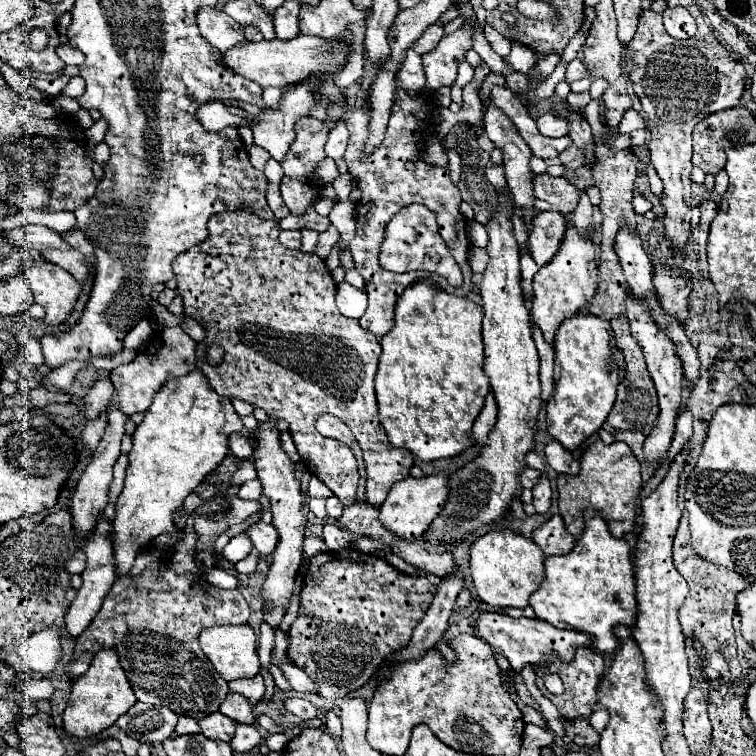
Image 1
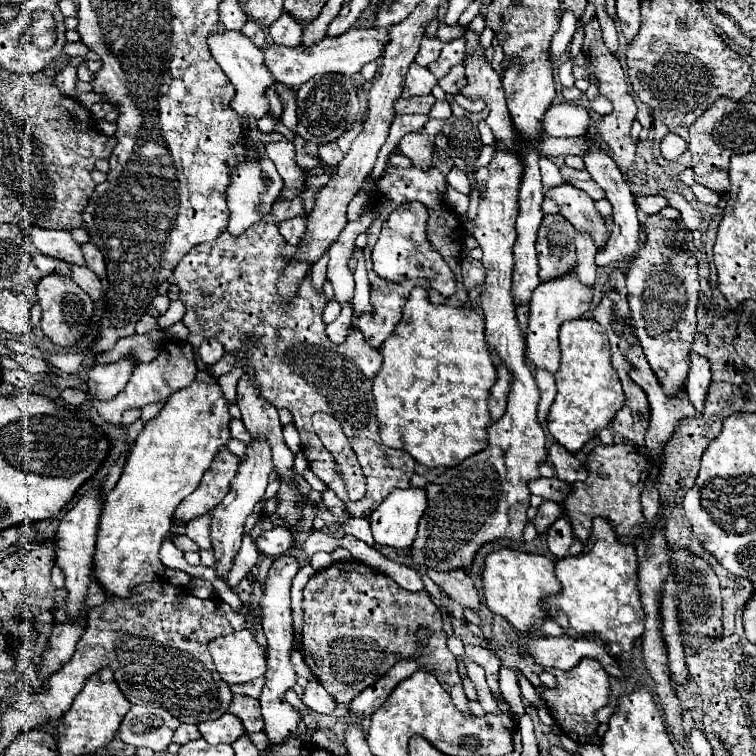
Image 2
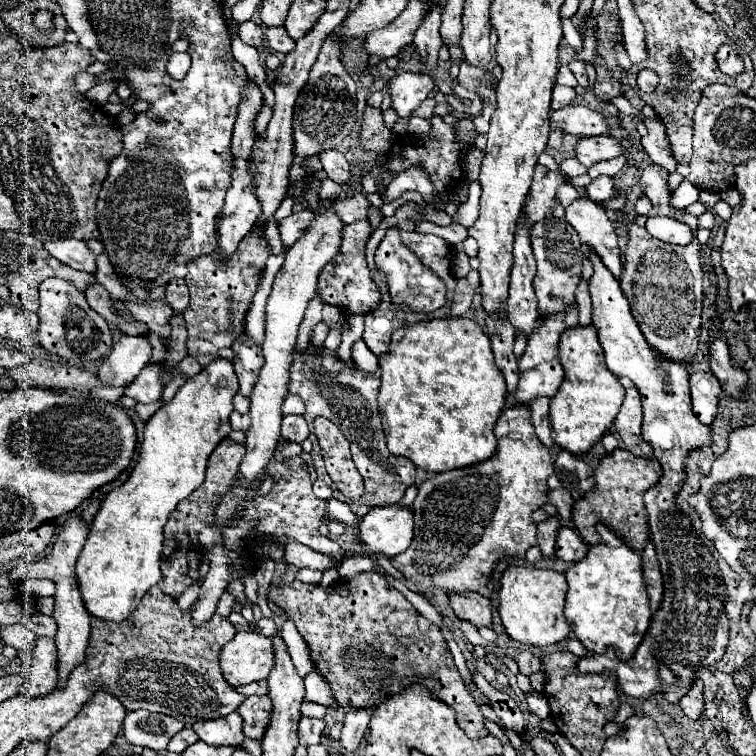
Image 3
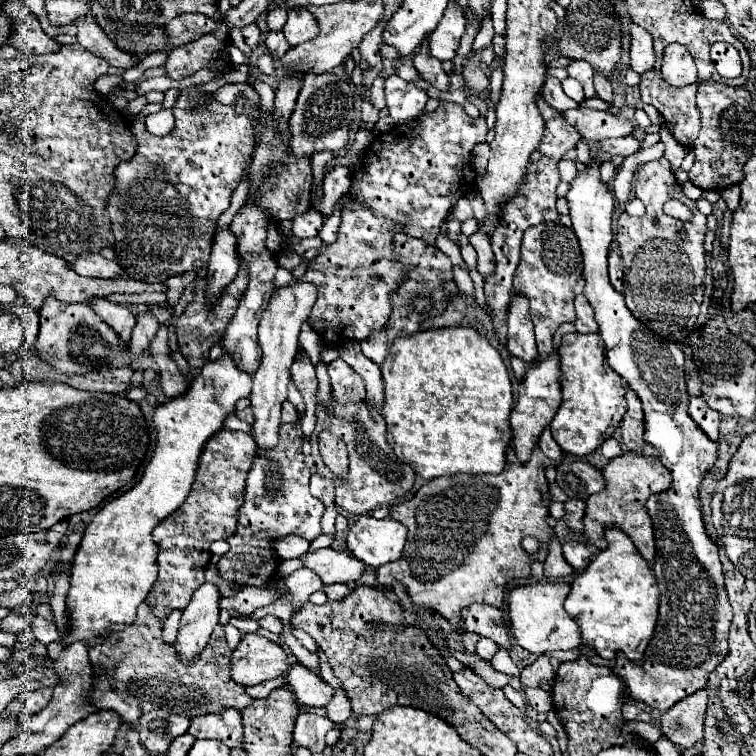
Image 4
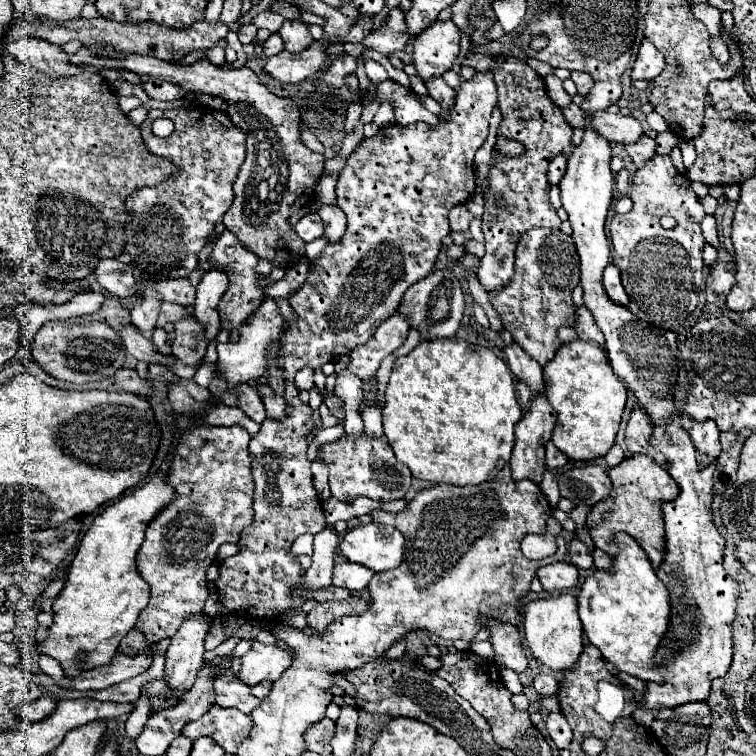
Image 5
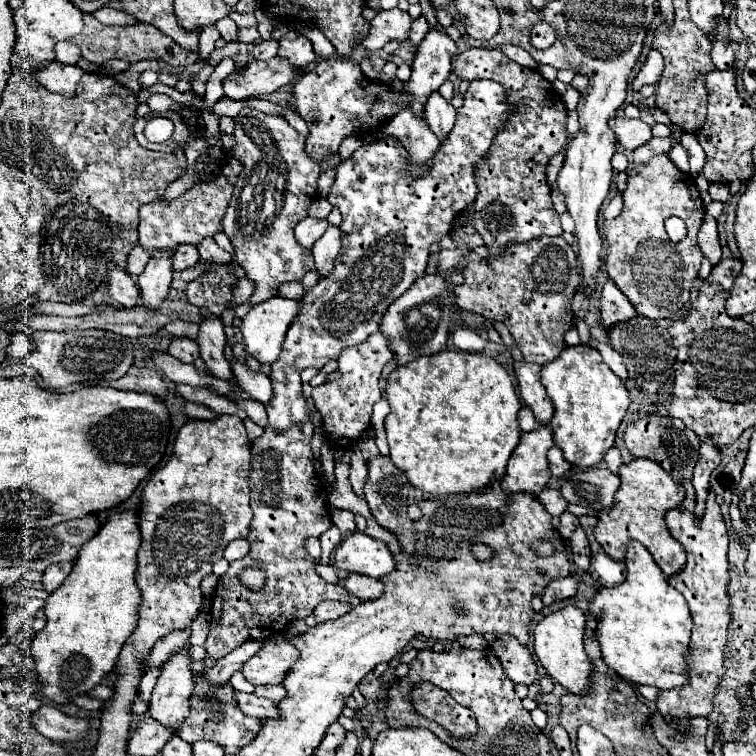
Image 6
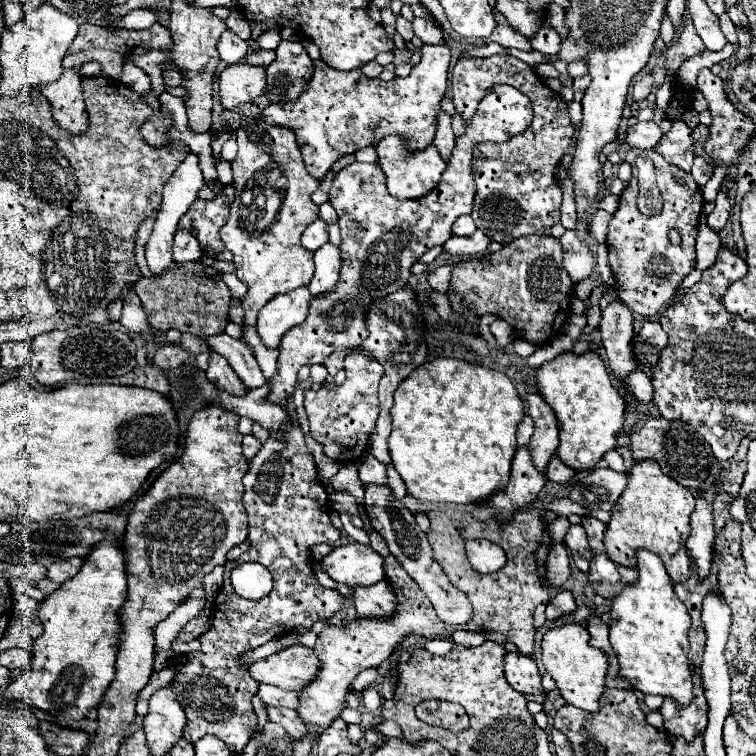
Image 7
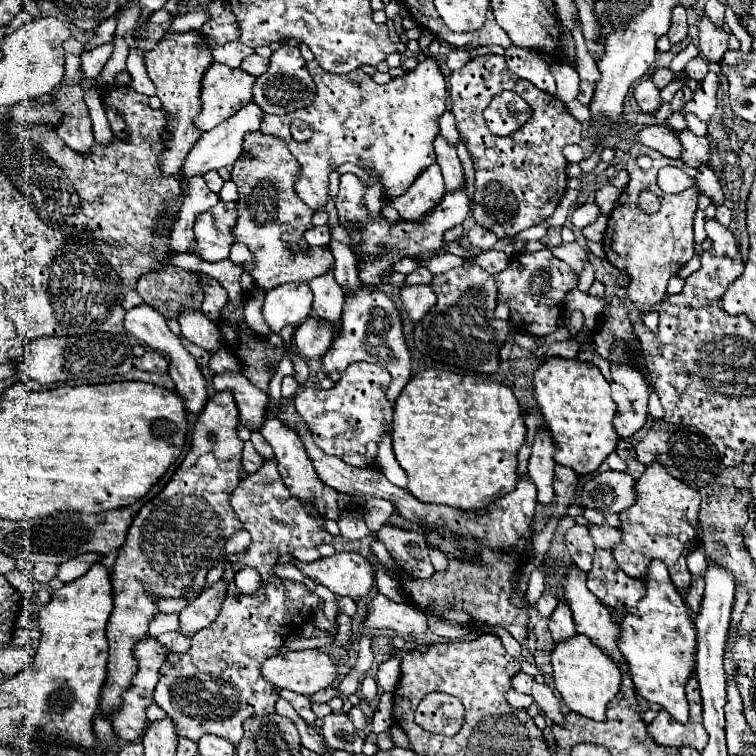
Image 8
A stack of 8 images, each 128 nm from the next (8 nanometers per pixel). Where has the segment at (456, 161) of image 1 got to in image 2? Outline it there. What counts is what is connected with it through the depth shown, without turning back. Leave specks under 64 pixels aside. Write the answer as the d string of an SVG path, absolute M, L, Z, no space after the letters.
M452 168L448 172L448 182L462 194L470 194L470 182L466 178L466 174L462 174L458 168Z

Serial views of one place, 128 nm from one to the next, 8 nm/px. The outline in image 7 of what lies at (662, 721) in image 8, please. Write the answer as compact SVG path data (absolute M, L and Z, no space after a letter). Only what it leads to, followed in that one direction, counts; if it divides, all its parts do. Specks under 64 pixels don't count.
M698 666L694 668L694 698L690 706L682 708L674 700L666 698L664 704L660 706L660 714L664 716L664 730L676 738L682 736L690 742L706 730L708 704L704 698L704 688L702 688Z

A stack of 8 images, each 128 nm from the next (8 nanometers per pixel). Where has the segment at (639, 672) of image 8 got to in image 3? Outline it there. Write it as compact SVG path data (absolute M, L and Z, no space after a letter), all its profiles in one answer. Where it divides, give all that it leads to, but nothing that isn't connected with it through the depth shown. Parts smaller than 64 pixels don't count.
M598 524L600 544L588 550L588 556L576 562L568 572L568 594L564 616L572 626L574 636L594 654L604 654L608 646L622 652L624 658L634 656L638 644L642 642L652 610L646 592L646 582L642 576L642 558L638 552L626 548L618 536L604 524Z

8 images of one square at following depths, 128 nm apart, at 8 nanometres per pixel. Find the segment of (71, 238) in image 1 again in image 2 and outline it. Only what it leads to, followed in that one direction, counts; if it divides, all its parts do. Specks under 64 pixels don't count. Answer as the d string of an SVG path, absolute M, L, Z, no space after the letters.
M84 244L84 246L82 246L82 252L84 252L84 258L86 258L88 268L90 268L98 278L106 278L106 264L104 264L102 252L100 252L94 244Z

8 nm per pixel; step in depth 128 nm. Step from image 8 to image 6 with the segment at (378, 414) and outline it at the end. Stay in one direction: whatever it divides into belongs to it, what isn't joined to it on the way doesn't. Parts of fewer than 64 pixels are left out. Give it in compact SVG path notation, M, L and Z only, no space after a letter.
M376 332L366 342L350 346L346 352L342 352L338 358L338 370L342 372L342 378L336 380L336 384L325 382L312 390L314 406L322 416L322 430L328 434L332 446L350 448L352 442L360 440L362 434L370 428L372 406L382 398L378 390L378 378L382 368L392 360L390 356L392 352L388 350L388 338Z

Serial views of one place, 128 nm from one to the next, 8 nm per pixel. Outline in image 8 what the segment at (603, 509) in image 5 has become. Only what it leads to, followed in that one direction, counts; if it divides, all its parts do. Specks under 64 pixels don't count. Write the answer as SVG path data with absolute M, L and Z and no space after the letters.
M650 464L636 482L638 500L632 508L620 514L622 520L622 542L614 546L614 558L620 568L638 580L646 578L646 568L652 560L662 560L668 566L670 578L678 590L690 586L690 572L686 568L686 554L696 546L698 532L698 490L672 478L660 464Z

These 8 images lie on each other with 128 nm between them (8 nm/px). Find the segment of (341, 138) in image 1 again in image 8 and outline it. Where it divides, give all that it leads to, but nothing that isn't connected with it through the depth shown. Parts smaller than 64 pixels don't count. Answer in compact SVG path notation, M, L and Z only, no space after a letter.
M330 270L324 276L310 280L310 288L314 292L314 312L320 320L338 322L342 316L344 292L334 280L334 272Z

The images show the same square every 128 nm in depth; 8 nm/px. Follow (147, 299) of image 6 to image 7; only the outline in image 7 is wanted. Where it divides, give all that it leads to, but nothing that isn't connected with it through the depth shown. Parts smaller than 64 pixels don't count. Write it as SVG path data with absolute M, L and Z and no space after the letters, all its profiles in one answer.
M190 152L186 156L186 160L170 176L170 180L164 184L160 212L158 212L156 222L154 222L152 234L150 234L148 242L146 242L146 260L148 260L148 266L150 266L150 270L154 274L166 272L166 266L172 262L172 240L174 240L174 232L178 230L178 220L188 212L190 204L196 200L196 194L198 194L198 190L202 186L204 186L204 180L202 180L202 170L198 166L198 156Z

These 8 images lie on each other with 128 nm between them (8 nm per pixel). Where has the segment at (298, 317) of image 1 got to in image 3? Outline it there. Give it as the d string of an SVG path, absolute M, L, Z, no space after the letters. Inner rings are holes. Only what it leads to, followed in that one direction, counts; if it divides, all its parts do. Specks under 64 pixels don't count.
M252 228L248 236L240 242L232 260L222 262L214 254L200 256L188 264L186 284L190 288L190 304L184 310L188 326L188 354L206 368L212 360L218 358L218 350L230 346L242 332L244 316L250 306L250 300L260 284L260 270L264 268L266 258L270 256L268 240L262 236L260 228ZM310 346L306 354L294 352L294 364L290 366L290 392L298 394L306 402L304 418L310 426L310 438L314 442L314 448L310 454L312 454L312 466L316 470L316 476L332 488L332 498L350 504L352 512L358 518L362 518L364 514L368 514L376 506L396 504L404 496L406 488L414 484L416 466L410 460L404 460L400 456L392 456L386 448L386 440L384 440L384 432L382 432L382 424L380 424L378 402L376 402L380 378L376 374L366 374L366 372L356 370L354 366L350 368L350 366L342 364L334 356L332 350L322 348L320 354L314 354L312 350L314 348ZM318 416L324 416L330 422L334 422L344 432L344 436L350 440L352 460L354 460L358 472L364 480L364 494L356 500L348 500L344 494L340 494L336 484L326 474L320 446L318 446L318 440L316 440L314 428L312 428L314 420Z

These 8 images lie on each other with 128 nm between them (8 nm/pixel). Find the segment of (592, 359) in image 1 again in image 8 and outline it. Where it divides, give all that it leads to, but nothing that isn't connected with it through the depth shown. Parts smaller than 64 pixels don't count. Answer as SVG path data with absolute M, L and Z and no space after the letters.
M558 356L546 358L534 372L534 398L546 420L546 426L554 438L556 464L568 466L576 474L592 474L606 460L606 456L616 450L618 434L614 432L614 426L612 426L612 418L616 414L616 404L610 396L608 380L600 374L600 370L594 364L580 362L580 360L566 360L566 358L558 358Z

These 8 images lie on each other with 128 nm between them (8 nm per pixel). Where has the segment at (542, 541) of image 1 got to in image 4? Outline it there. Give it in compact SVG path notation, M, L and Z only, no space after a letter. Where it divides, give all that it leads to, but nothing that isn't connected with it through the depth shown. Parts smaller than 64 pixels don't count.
M566 542L564 544L564 558L572 568L584 570L592 560L592 552L582 542Z

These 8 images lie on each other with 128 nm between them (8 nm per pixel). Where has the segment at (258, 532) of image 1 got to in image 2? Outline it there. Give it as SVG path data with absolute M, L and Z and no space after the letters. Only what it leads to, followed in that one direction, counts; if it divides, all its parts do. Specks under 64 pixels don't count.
M272 528L258 538L258 546L266 556L284 556L296 546L296 538L288 528Z

